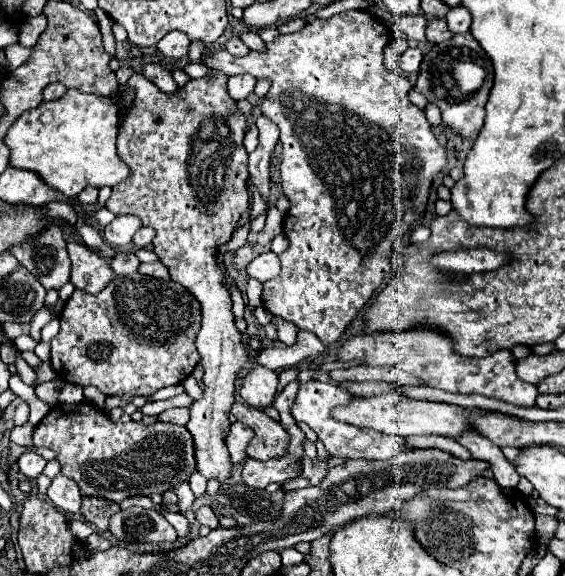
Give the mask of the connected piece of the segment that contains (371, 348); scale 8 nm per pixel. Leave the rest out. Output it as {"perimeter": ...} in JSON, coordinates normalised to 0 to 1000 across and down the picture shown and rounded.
{"perimeter":[[[726,573],[726,576],[715,576],[715,580],[701,580],[701,576],[644,580],[641,576],[641,580],[619,587],[598,608],[598,622],[605,628],[634,622],[634,625],[641,625],[651,635],[697,635],[697,639],[712,639],[715,646],[743,653],[754,663],[754,670],[782,674],[782,677],[807,681],[807,684],[857,684],[857,688],[881,691],[881,694],[892,694],[892,698],[906,698],[906,701],[917,701],[917,705],[945,705],[952,677],[949,677],[949,670],[917,660],[917,653],[910,646],[913,625],[903,615],[903,608],[881,608],[881,611],[860,618],[860,622],[821,622],[821,618],[811,618],[800,604],[804,604],[800,590],[793,583],[782,583],[779,576],[768,576],[768,573]]]}

